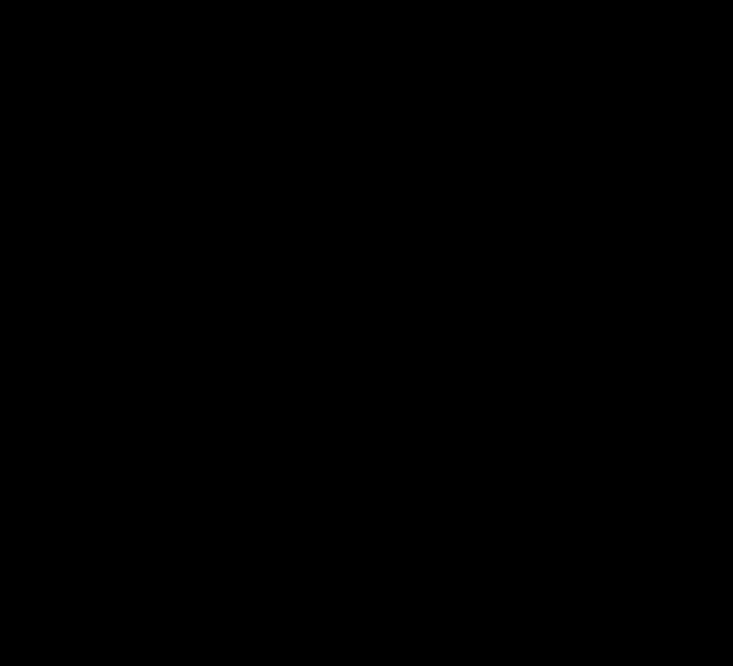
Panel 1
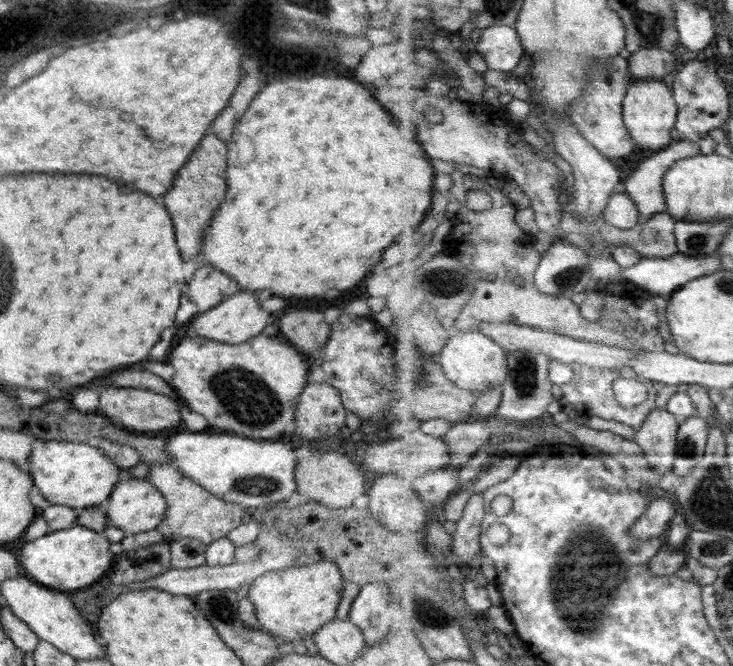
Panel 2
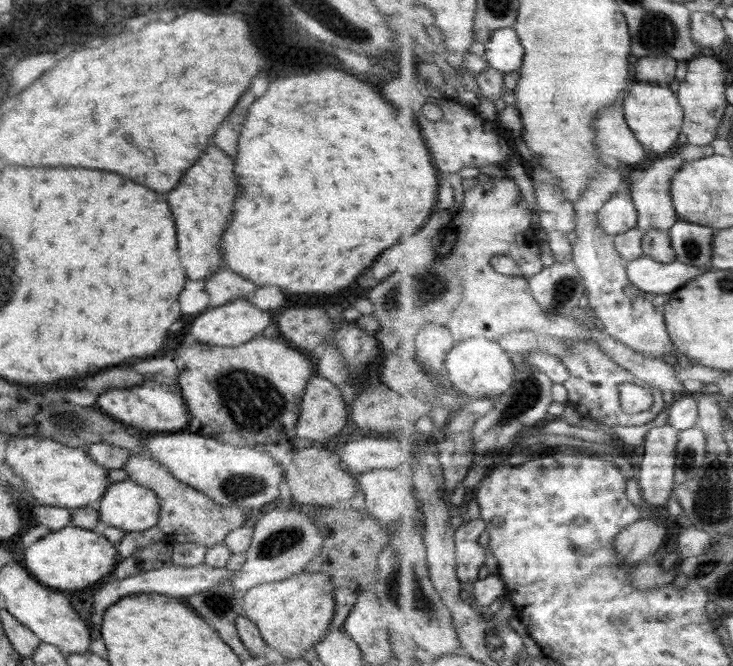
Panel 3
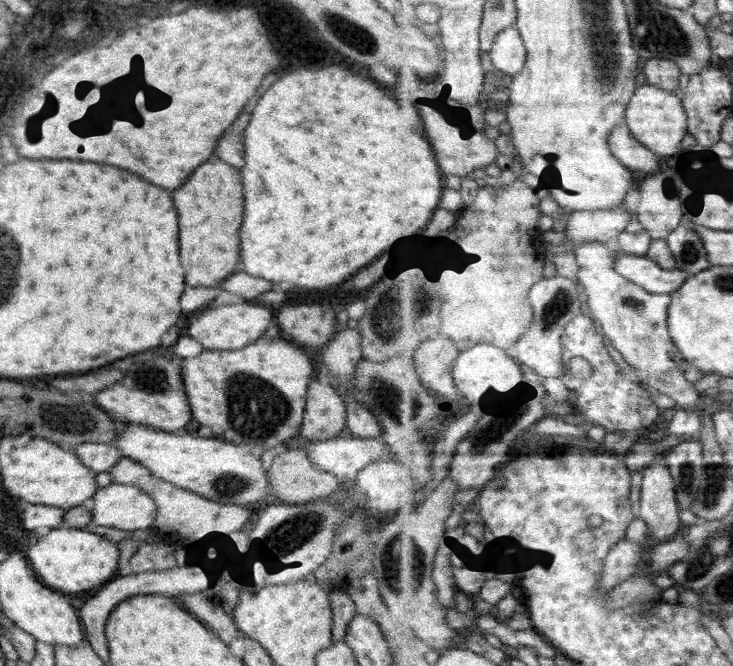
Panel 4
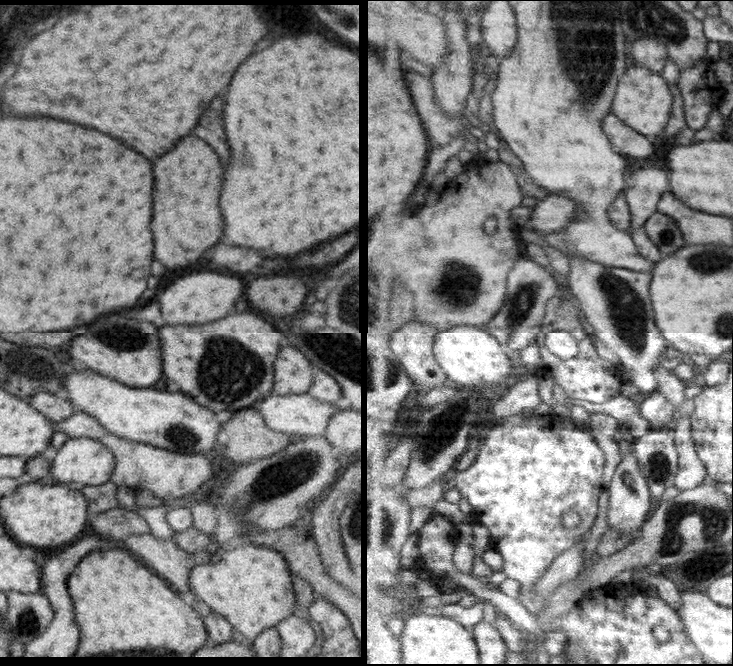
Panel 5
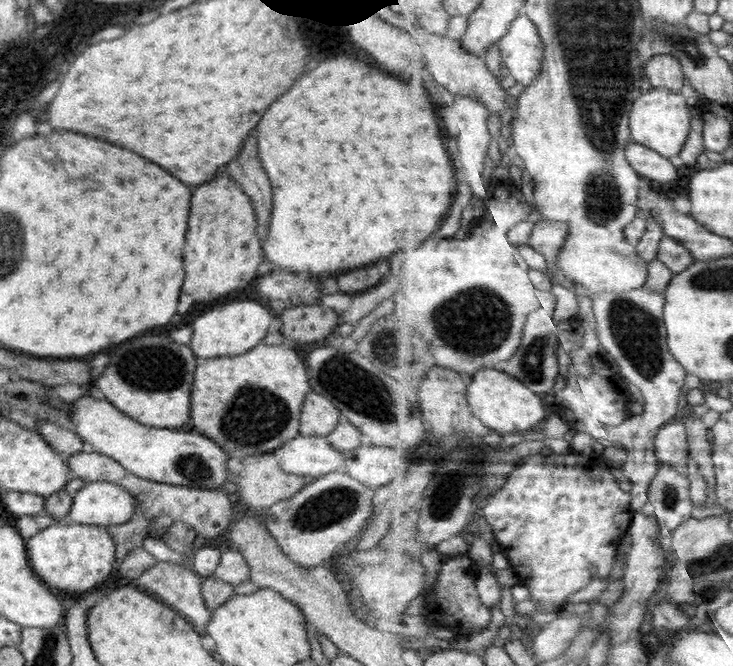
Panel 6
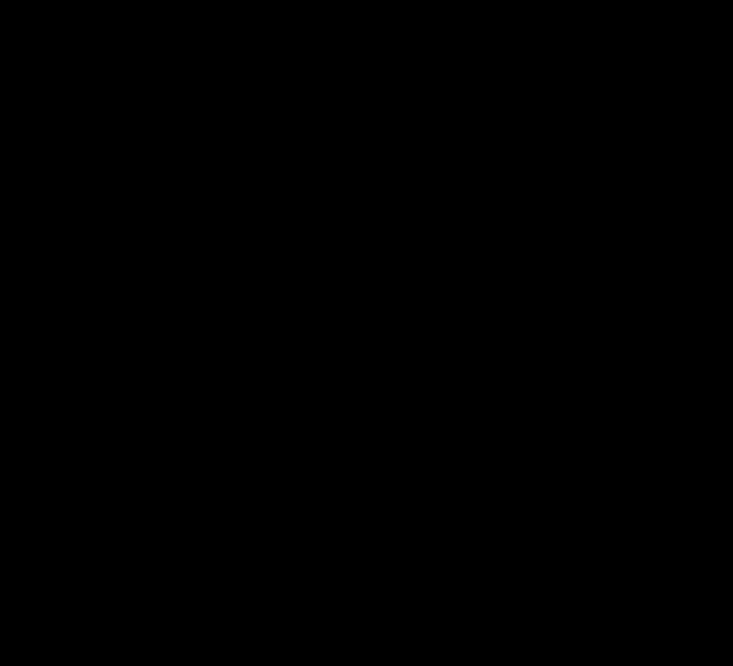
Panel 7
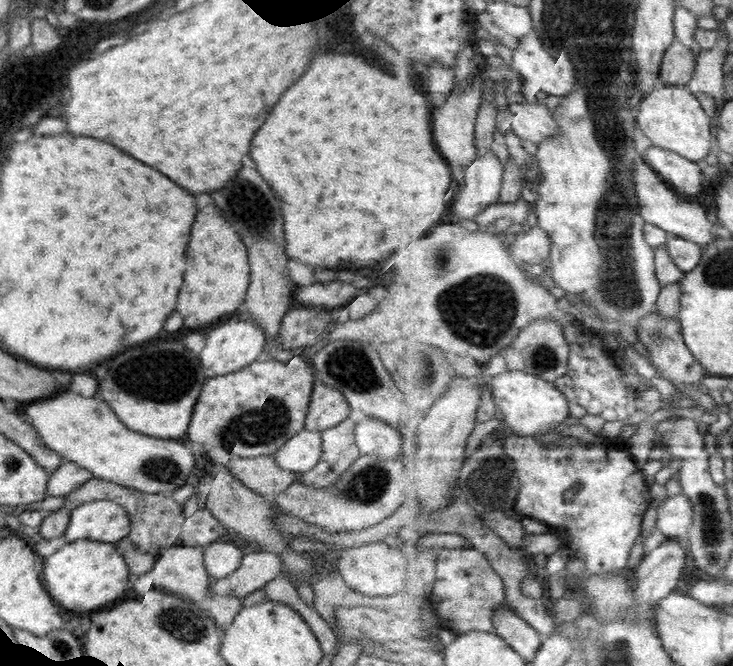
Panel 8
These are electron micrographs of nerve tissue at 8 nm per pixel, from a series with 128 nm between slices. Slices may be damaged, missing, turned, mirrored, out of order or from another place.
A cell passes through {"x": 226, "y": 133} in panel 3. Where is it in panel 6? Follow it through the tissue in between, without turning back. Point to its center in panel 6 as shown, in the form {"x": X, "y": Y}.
{"x": 247, "y": 170}

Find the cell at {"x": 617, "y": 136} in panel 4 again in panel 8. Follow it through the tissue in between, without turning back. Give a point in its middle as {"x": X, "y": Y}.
{"x": 683, "y": 173}

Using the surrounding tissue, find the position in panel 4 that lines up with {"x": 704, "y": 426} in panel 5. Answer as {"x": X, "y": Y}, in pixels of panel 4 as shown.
{"x": 732, "y": 449}

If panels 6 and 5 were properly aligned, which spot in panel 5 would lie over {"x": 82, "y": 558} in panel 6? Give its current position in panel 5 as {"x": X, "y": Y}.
{"x": 58, "y": 519}

